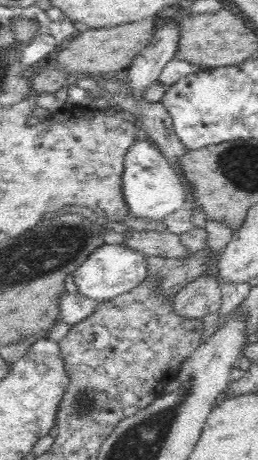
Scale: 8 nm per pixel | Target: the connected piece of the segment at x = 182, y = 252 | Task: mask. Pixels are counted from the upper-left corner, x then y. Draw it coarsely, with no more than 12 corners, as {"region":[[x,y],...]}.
{"region":[[167,230],[126,233],[124,246],[182,260],[194,254],[180,234]]}

